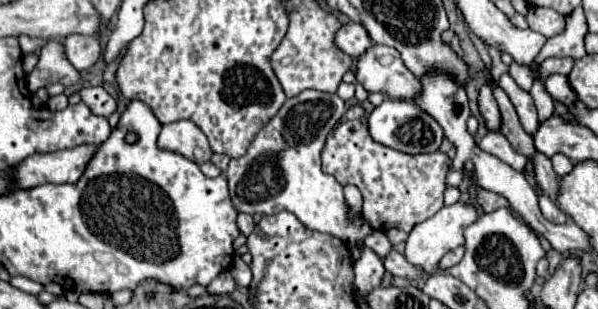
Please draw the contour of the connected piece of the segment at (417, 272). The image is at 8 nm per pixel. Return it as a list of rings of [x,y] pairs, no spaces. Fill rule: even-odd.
[[[390,252],[390,256],[384,260],[384,268],[392,274],[392,276],[400,276],[406,280],[426,280],[428,276],[432,276],[434,272],[424,272],[424,268],[418,268],[414,264],[410,264],[400,252]]]

